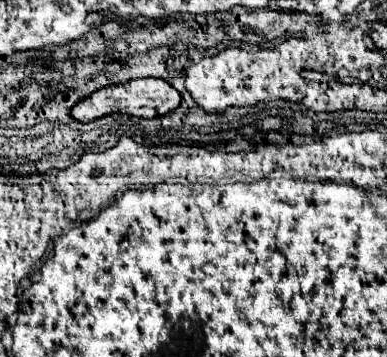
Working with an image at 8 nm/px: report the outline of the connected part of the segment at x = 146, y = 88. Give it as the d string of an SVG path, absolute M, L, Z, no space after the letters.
M141 78L141 80L131 80L125 84L101 88L97 92L85 96L83 100L79 100L71 108L69 114L79 122L91 122L91 120L97 120L97 118L103 118L109 114L129 114L129 116L137 116L137 118L155 118L155 116L165 116L165 114L173 112L179 104L181 104L179 92L173 86L169 86L165 80Z

